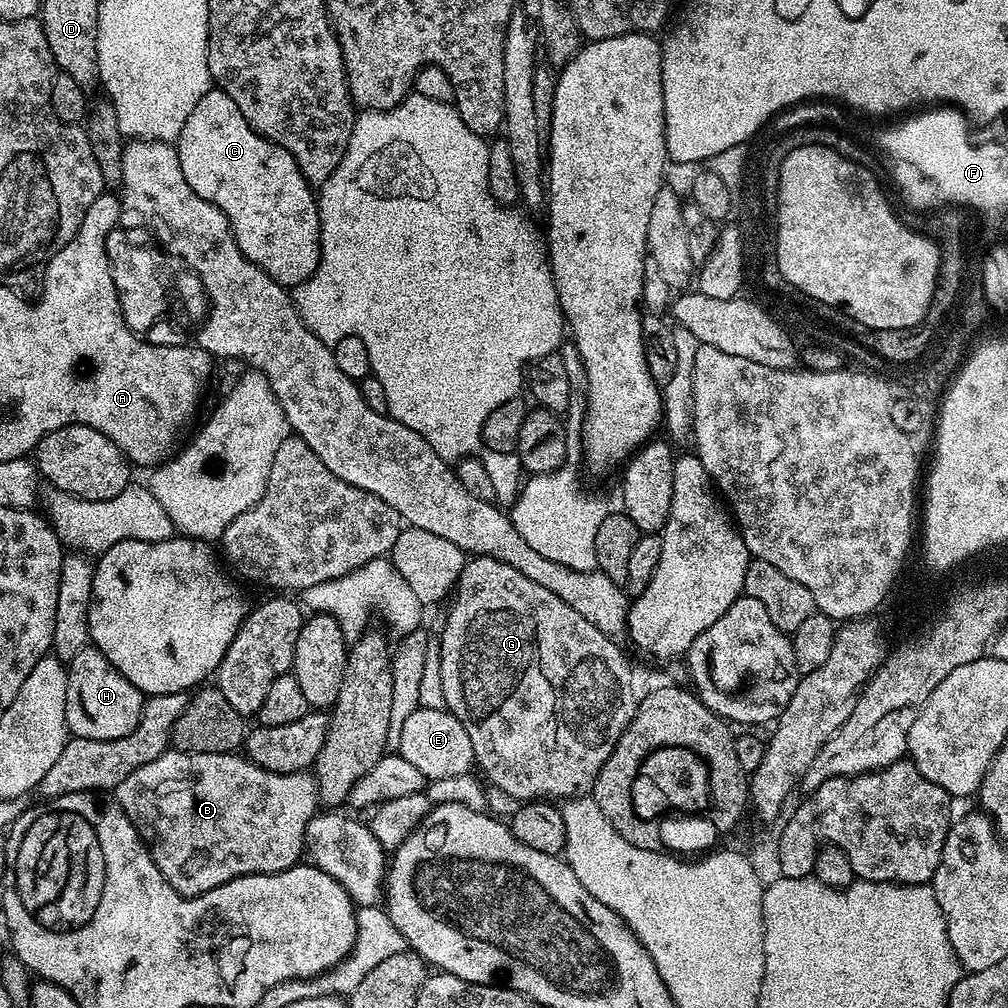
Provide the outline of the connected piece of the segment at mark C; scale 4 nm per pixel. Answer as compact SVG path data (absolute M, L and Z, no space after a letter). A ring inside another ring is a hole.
M219 90L208 91L194 106L190 118L186 118L186 122L182 126L182 134L180 139L175 141L174 147L180 159L182 174L186 174L186 182L190 182L194 194L206 198L206 202L210 202L218 210L222 210L222 214L226 214L228 225L232 227L232 233L236 235L238 246L246 259L255 262L267 276L274 278L276 284L295 286L304 283L305 280L312 279L312 275L316 273L316 268L320 264L320 210L318 207L318 196L314 191L313 185L309 184L308 179L302 174L302 170L298 170L298 162L294 162L294 158L285 148L271 144L266 137L259 136L246 122L246 118L242 118L242 110L238 110L238 106L234 106L234 102L230 97Z

